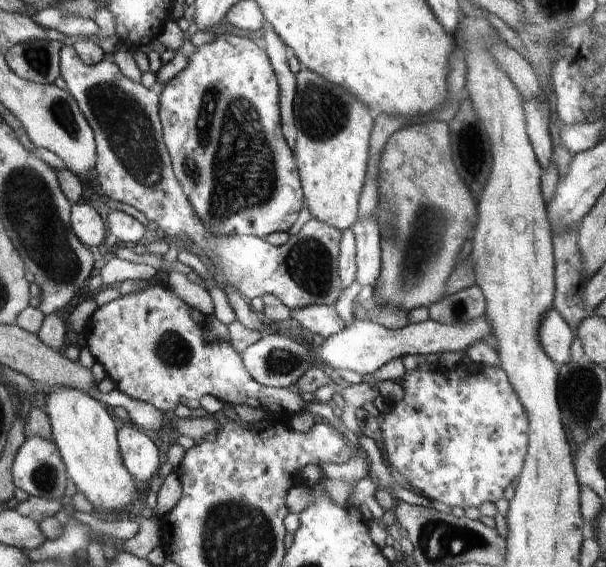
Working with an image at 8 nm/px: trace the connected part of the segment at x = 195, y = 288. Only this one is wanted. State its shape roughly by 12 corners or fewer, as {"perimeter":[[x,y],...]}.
{"perimeter":[[173,271],[167,285],[206,317],[215,306],[203,283]]}

